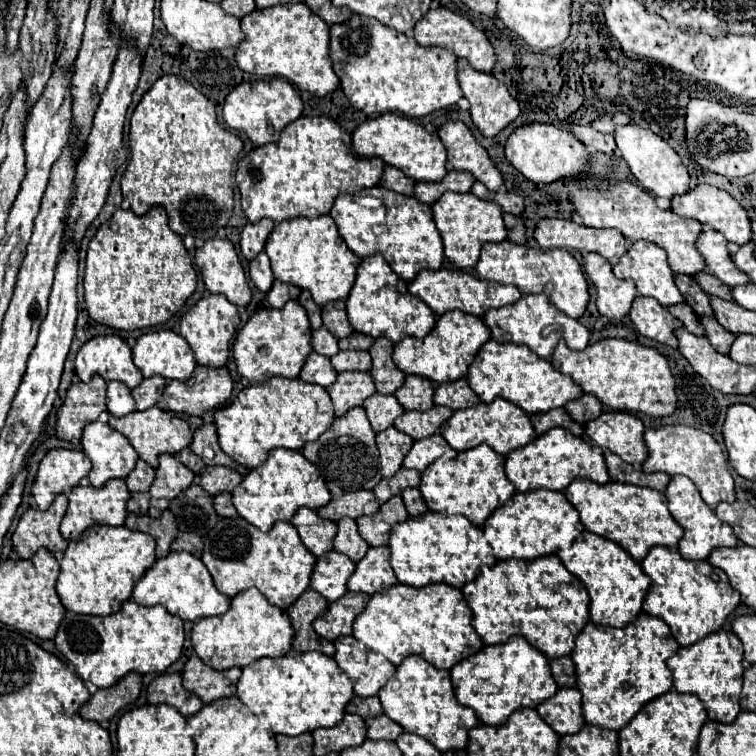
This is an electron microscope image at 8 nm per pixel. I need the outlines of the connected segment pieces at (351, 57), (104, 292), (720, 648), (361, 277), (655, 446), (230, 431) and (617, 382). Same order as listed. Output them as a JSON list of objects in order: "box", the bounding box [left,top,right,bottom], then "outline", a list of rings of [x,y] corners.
[{"box":[329,13,463,117],"outline":[[[353,13],[347,21],[333,25],[329,53],[343,93],[355,109],[365,113],[423,117],[435,109],[455,105],[463,97],[457,83],[457,57],[451,51],[421,47],[373,17]]]},{"box":[85,207,197,331],"outline":[[[151,207],[145,215],[135,215],[131,209],[117,209],[95,233],[87,249],[87,265],[85,265],[85,305],[91,319],[103,323],[113,329],[133,331],[145,329],[151,325],[165,323],[185,299],[195,291],[197,273],[187,257],[187,249],[183,245],[181,235],[173,233],[167,225],[167,213],[163,207]]]},{"box":[669,629,743,723],"outline":[[[719,629],[705,639],[681,647],[669,661],[669,669],[673,671],[673,687],[679,693],[695,693],[701,697],[707,715],[711,721],[719,723],[731,723],[739,707],[739,695],[741,695],[741,677],[743,677],[743,647],[739,637],[733,631]]]},{"box":[347,255,437,343],"outline":[[[381,255],[361,259],[353,289],[347,297],[347,317],[355,331],[371,335],[373,339],[387,337],[393,343],[401,341],[407,335],[417,335],[417,337],[427,335],[427,331],[431,331],[437,319],[435,313],[427,309],[423,301],[415,299],[407,291],[407,283],[391,271],[391,267]]]},{"box":[643,425,735,507],"outline":[[[663,425],[657,429],[647,429],[643,439],[647,445],[647,459],[643,463],[643,473],[663,471],[667,475],[677,475],[677,473],[687,475],[699,489],[705,503],[711,507],[715,507],[721,501],[735,501],[733,477],[729,473],[725,455],[719,443],[709,433],[687,425]]]},{"box":[215,377,333,469],"outline":[[[271,377],[263,383],[249,385],[231,403],[215,409],[215,427],[217,427],[221,449],[233,461],[249,469],[257,467],[261,459],[267,457],[267,453],[275,447],[301,449],[305,443],[315,441],[331,423],[333,423],[333,403],[327,389],[315,383],[303,383],[301,379],[285,379],[285,377]]]},{"box":[551,339,677,417],"outline":[[[601,339],[593,345],[587,345],[583,351],[573,351],[565,343],[559,343],[551,363],[557,371],[571,375],[585,393],[595,395],[603,405],[615,411],[665,417],[677,407],[675,379],[669,371],[667,359],[653,347],[625,339]]]}]

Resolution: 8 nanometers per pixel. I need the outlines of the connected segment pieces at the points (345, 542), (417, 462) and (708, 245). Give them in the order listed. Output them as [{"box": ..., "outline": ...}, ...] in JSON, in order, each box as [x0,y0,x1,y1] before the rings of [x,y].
[{"box":[333,517,369,563],"outline":[[[343,517],[341,521],[337,521],[337,535],[333,539],[333,549],[347,555],[355,563],[367,553],[369,545],[361,539],[355,519]]]},{"box":[403,433,463,473],"outline":[[[435,433],[427,439],[419,439],[419,441],[413,443],[411,451],[407,453],[407,457],[403,461],[403,467],[415,469],[415,471],[421,473],[435,459],[453,459],[453,457],[457,457],[457,453],[463,452],[449,447],[449,443],[439,433]]]},{"box":[695,231,749,287],"outline":[[[701,231],[697,237],[695,247],[699,249],[699,253],[703,255],[707,269],[721,279],[725,285],[735,287],[735,285],[745,285],[749,283],[747,275],[743,275],[731,261],[729,257],[729,249],[727,249],[727,241],[723,239],[723,235],[719,235],[719,231]]]}]

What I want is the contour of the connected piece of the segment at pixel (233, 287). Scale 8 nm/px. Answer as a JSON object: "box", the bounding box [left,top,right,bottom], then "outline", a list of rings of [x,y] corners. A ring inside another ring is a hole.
{"box":[195,239,251,305],"outline":[[[207,239],[195,249],[195,265],[211,293],[221,293],[235,305],[247,305],[251,301],[243,265],[229,239]]]}

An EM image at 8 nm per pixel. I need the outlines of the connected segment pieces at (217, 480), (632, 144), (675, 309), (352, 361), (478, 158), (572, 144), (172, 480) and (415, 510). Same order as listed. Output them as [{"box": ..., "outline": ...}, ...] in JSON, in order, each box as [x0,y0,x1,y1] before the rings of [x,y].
[{"box":[195,465,241,495],"outline":[[[207,465],[201,473],[197,473],[195,479],[209,495],[217,493],[231,493],[235,485],[241,483],[241,475],[231,467],[219,467],[219,465]]]},{"box":[615,123,689,199],"outline":[[[629,123],[629,125],[615,127],[615,143],[617,143],[623,159],[627,161],[631,173],[635,175],[635,179],[647,191],[651,191],[653,195],[671,199],[675,193],[689,191],[689,173],[687,173],[687,167],[683,165],[683,161],[677,155],[677,151],[663,137],[659,137],[653,131],[643,129],[643,127],[635,125],[635,123]]]},{"box":[667,303,705,335],"outline":[[[687,303],[669,305],[667,309],[669,309],[669,313],[671,313],[671,315],[675,315],[675,317],[685,325],[685,329],[687,329],[689,333],[693,333],[693,335],[705,335],[703,325],[699,323],[699,317],[695,315],[695,311],[693,311]]]},{"box":[331,351,371,373],"outline":[[[339,351],[331,357],[331,365],[337,373],[343,371],[369,371],[371,357],[367,351]]]},{"box":[439,121,503,191],"outline":[[[463,121],[443,123],[439,129],[439,139],[447,149],[447,163],[451,169],[469,171],[489,191],[497,191],[503,185],[501,173]]]},{"box":[505,123,587,183],"outline":[[[529,123],[523,127],[517,127],[505,143],[505,157],[507,161],[529,181],[533,183],[551,183],[557,179],[587,175],[587,149],[583,143],[571,135],[571,131],[557,129],[555,125],[547,123]]]},{"box":[149,455,195,517],"outline":[[[161,455],[159,467],[155,469],[155,481],[149,489],[149,515],[159,517],[161,511],[169,507],[169,501],[193,483],[193,477],[195,473],[183,467],[175,455]]]},{"box":[401,487,427,517],"outline":[[[407,487],[407,489],[403,489],[403,491],[401,491],[401,497],[403,497],[405,507],[407,507],[407,511],[409,511],[409,515],[411,515],[411,517],[421,515],[421,513],[425,513],[425,511],[427,511],[425,501],[423,501],[421,493],[419,493],[415,487]]]}]

